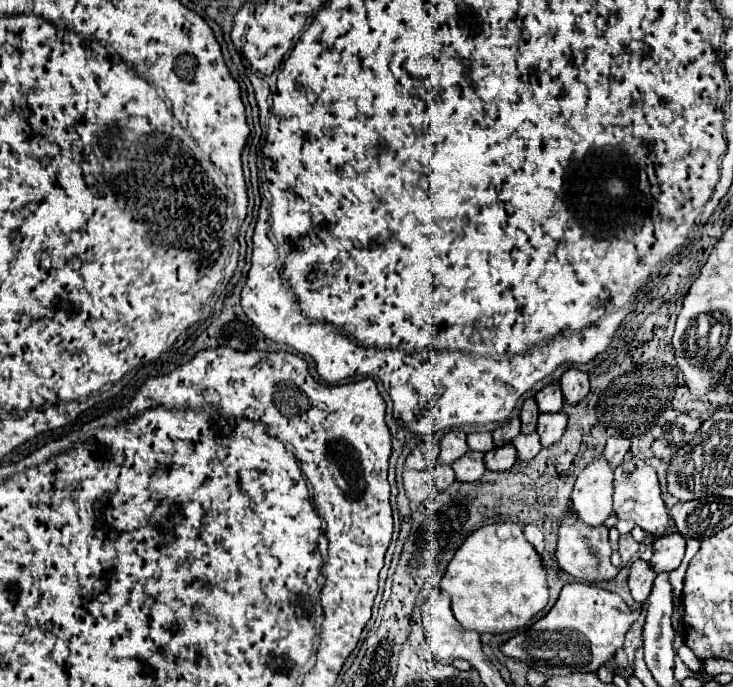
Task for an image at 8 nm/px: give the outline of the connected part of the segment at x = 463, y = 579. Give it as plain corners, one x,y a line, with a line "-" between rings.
493,523
475,529
463,545
451,557
445,575
441,579
441,589
451,595
451,609
455,619
477,633
507,633
525,627
539,611
545,609
549,599
547,573
535,547
525,539
523,529
517,523

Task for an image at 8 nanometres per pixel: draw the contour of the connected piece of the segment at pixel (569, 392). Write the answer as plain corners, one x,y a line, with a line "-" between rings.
567,369
561,377
561,389
565,395
567,405
577,405
589,393
589,379
587,373
579,369

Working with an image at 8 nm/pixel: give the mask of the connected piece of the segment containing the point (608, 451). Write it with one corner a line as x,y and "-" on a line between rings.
609,437
607,439
607,447
603,451
603,457
611,463
611,465
619,465
625,459
625,453
629,451
631,441
627,437

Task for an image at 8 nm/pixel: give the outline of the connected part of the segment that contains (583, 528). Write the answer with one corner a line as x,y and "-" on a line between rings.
571,509
567,511
565,519
559,525
557,531
557,563
563,571
567,571
569,575
577,577
583,583
597,583
597,581
609,581
617,575
617,567
611,565
611,545
609,545
609,529
605,525
597,525
591,527
587,523
583,523
577,513
573,513

